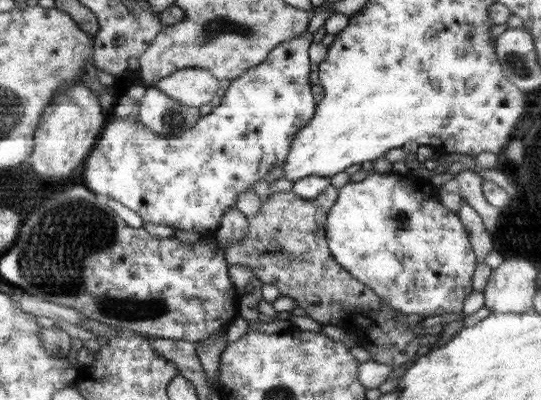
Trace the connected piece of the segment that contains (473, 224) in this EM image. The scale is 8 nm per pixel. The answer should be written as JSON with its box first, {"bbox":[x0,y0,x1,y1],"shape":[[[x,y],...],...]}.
{"bbox":[457,199,493,262],"shape":[[[462,199],[462,205],[459,207],[457,214],[460,215],[461,219],[464,219],[476,258],[484,262],[488,252],[493,250],[491,234],[487,230],[485,223],[482,221],[479,213],[475,212],[469,204],[464,202],[464,199]]]}

